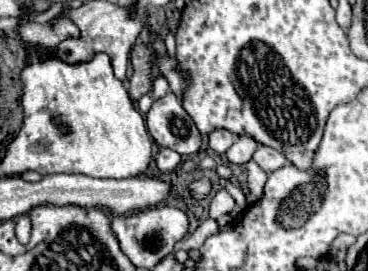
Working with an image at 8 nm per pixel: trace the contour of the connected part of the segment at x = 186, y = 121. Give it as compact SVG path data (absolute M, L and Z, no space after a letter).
M172 92L154 100L146 114L146 128L160 146L176 150L182 156L196 154L200 148L200 132Z

